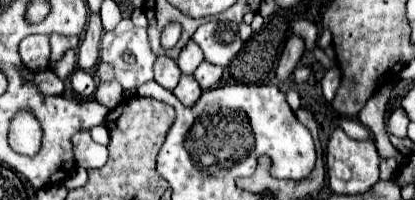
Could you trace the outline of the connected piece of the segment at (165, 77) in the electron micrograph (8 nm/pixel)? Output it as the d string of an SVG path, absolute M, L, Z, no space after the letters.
M157 57L153 65L153 73L155 73L155 81L169 91L179 83L179 77L181 77L179 65L175 63L175 59L169 59L169 57Z

